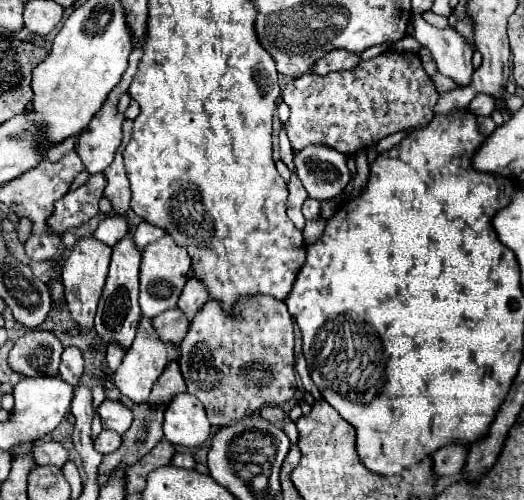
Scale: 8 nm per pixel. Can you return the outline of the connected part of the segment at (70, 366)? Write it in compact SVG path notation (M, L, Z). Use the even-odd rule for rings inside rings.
M66 347L62 353L62 361L60 361L60 377L70 383L70 385L78 385L80 377L84 373L84 357L82 351L78 347Z

